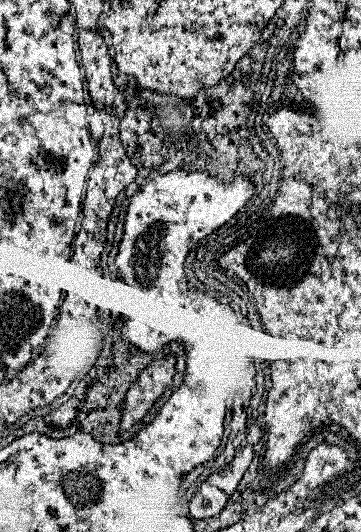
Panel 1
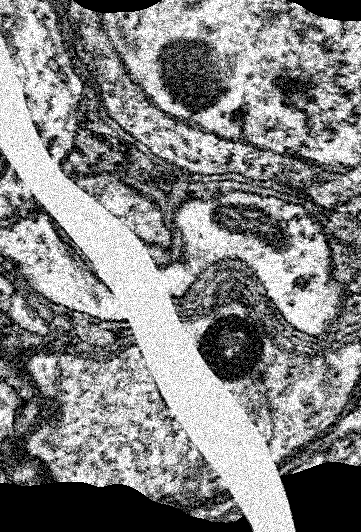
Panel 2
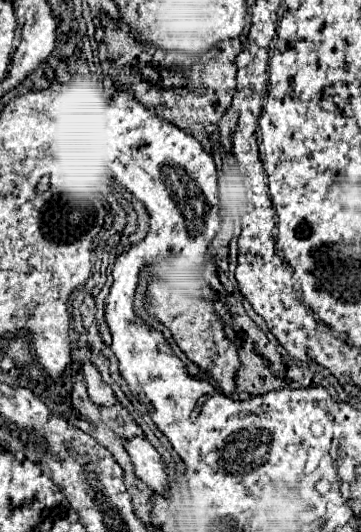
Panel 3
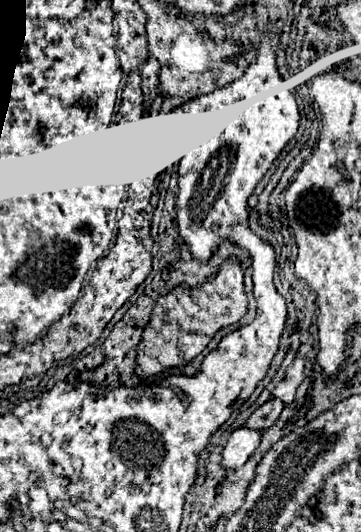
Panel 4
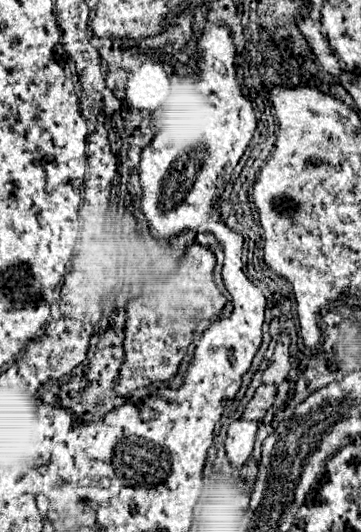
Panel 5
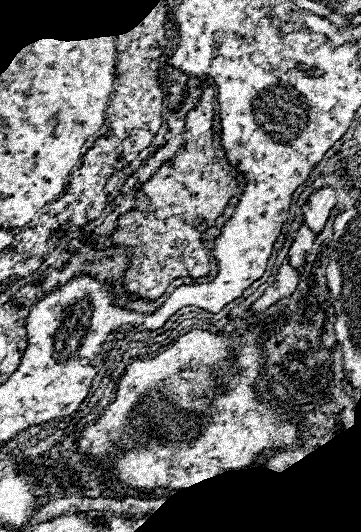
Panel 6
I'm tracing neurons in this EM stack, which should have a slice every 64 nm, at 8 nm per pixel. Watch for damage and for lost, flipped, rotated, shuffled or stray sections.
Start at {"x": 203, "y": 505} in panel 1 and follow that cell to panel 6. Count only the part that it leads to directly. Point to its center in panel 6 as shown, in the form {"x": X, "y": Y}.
{"x": 301, "y": 248}

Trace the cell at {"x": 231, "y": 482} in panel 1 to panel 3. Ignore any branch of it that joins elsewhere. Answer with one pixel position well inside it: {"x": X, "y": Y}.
{"x": 101, "y": 395}

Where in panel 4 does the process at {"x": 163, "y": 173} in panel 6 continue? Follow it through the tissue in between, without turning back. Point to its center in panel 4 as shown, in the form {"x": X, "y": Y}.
{"x": 183, "y": 322}

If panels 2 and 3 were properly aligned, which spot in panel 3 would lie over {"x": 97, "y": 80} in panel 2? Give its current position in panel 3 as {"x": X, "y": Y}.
{"x": 327, "y": 370}

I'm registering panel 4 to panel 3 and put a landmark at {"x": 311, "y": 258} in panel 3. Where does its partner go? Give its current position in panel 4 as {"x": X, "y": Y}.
{"x": 77, "y": 255}

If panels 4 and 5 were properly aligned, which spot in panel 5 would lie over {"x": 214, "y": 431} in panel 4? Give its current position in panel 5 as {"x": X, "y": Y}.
{"x": 208, "y": 437}

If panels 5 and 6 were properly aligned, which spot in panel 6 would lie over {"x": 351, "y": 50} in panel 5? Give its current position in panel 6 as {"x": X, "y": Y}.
{"x": 82, "y": 527}

